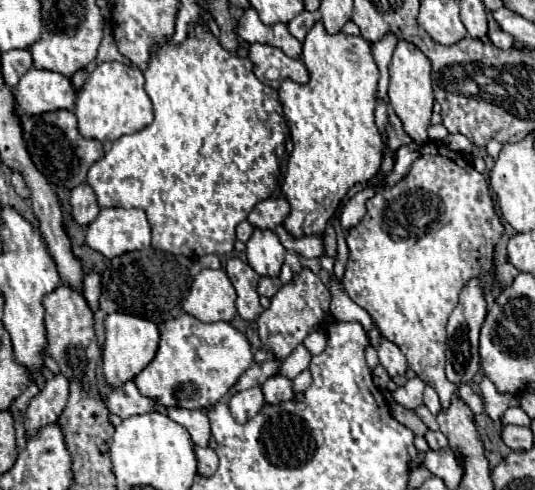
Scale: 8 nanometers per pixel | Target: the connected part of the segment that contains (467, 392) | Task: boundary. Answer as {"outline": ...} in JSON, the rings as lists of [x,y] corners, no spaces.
{"outline":[[[458,385],[458,397],[470,407],[470,411],[472,411],[474,415],[478,415],[478,413],[484,411],[482,399],[470,389],[470,385]]]}

